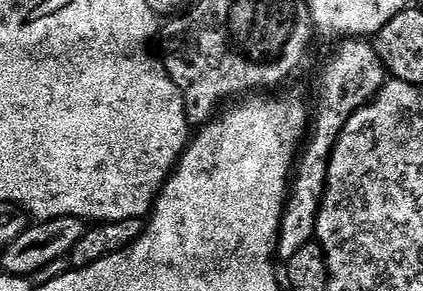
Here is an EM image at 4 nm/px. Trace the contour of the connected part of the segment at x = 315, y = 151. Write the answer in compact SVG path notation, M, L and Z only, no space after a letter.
M345 38L338 44L341 45L330 54L329 61L321 68L321 77L317 80L317 112L315 108L303 147L300 149L291 173L289 194L281 210L276 255L282 261L291 258L291 254L295 254L299 246L314 239L319 206L325 193L325 179L331 150L347 118L351 118L355 109L363 107L368 100L372 100L387 79L383 62L368 39Z

